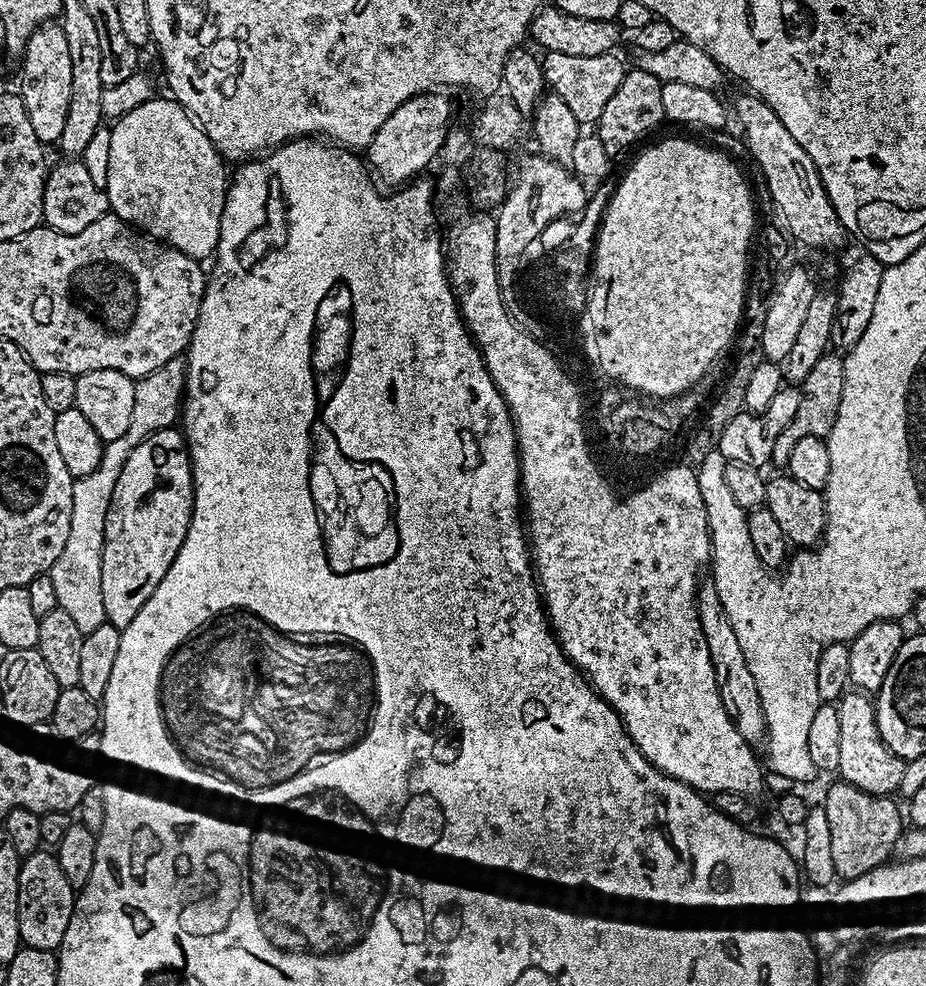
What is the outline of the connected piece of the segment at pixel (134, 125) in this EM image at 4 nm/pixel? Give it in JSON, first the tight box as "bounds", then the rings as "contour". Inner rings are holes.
{"bounds":[102,98,230,261],"contour":[[[165,98],[165,100],[148,99],[130,109],[128,113],[117,119],[112,126],[112,133],[108,136],[108,169],[104,172],[104,180],[102,176],[102,188],[103,191],[108,193],[108,207],[111,215],[122,218],[127,224],[147,234],[153,240],[161,241],[167,244],[169,248],[177,248],[179,252],[186,254],[191,260],[207,261],[207,256],[209,259],[215,253],[220,241],[220,219],[224,213],[226,189],[230,183],[229,177],[227,175],[224,177],[225,161],[210,142],[210,138],[200,129],[192,115],[177,100],[171,98]]]}

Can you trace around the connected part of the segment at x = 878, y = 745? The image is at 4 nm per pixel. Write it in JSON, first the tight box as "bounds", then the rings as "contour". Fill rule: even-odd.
{"bounds":[838,690,905,796],"contour":[[[848,690],[838,701],[840,732],[839,779],[866,794],[892,796],[899,793],[905,761],[896,756],[882,742],[876,725],[876,705],[865,693]]]}

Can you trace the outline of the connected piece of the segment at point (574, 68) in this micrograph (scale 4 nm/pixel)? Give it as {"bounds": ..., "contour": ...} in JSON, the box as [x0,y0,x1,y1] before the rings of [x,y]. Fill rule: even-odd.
{"bounds":[543,52,626,126],"contour":[[[549,52],[543,57],[544,79],[547,87],[570,106],[570,114],[581,126],[595,125],[600,119],[602,110],[606,110],[606,102],[618,86],[622,86],[622,78],[626,65],[616,57],[616,54],[594,54],[594,58],[581,58],[575,54],[558,54]]]}

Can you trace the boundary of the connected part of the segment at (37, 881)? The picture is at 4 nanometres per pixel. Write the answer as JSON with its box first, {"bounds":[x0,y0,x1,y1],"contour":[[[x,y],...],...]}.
{"bounds":[18,848,76,951],"contour":[[[39,848],[26,856],[21,861],[19,868],[18,918],[21,943],[27,948],[57,951],[62,938],[65,937],[66,927],[70,924],[70,918],[73,916],[75,893],[76,890],[70,886],[66,876],[62,873],[62,868],[58,865],[55,853]]]}

